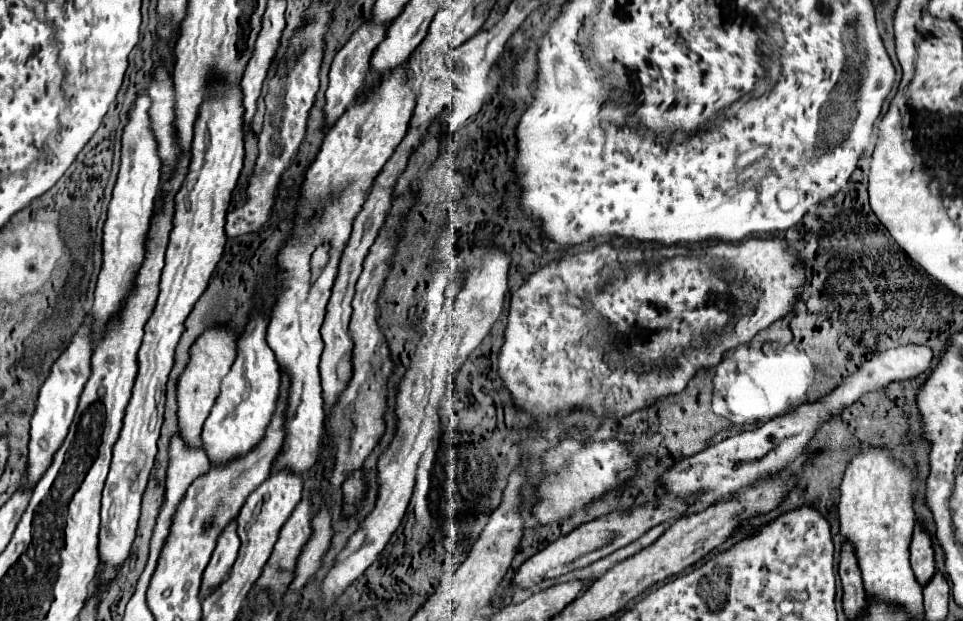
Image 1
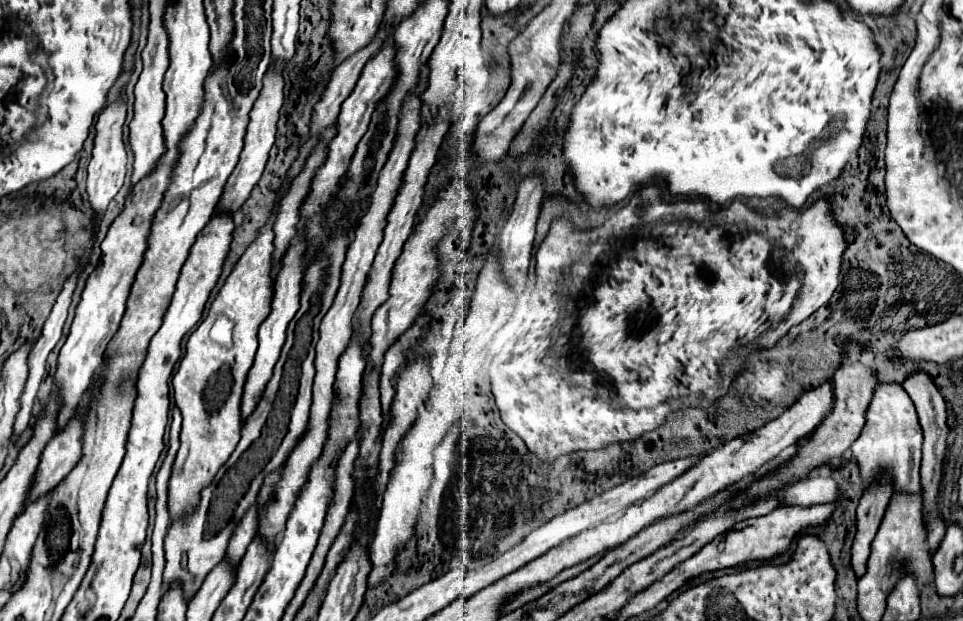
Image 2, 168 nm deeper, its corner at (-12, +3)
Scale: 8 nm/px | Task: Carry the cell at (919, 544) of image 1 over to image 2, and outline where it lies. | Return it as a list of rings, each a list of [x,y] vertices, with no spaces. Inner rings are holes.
[[[910,373],[904,381],[902,381],[904,391],[908,393],[908,397],[914,401],[918,419],[920,419],[920,427],[924,431],[924,447],[922,447],[922,487],[924,487],[924,517],[928,517],[928,527],[930,527],[930,535],[928,535],[928,545],[930,551],[936,551],[938,543],[942,541],[942,535],[946,533],[946,523],[944,519],[938,515],[936,511],[936,497],[938,497],[938,483],[942,477],[942,457],[944,457],[944,445],[946,445],[946,423],[944,423],[944,397],[940,395],[940,391],[936,389],[932,377],[928,373]]]

